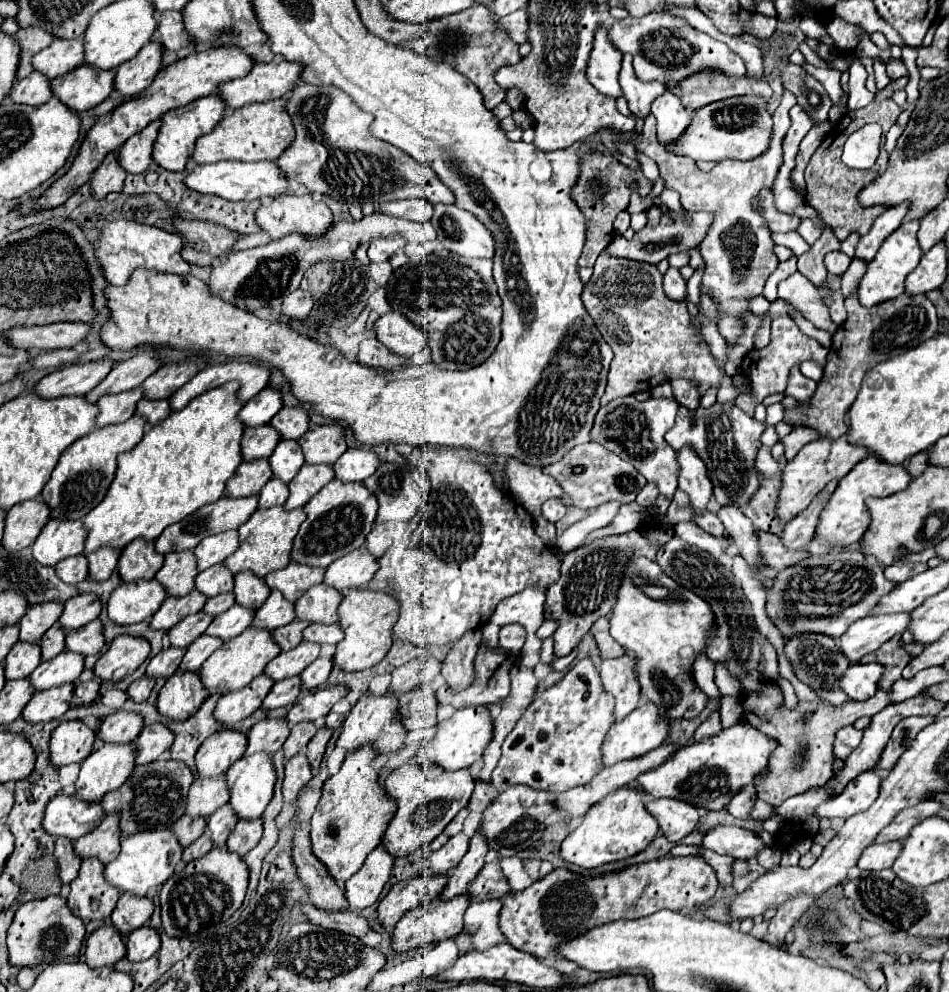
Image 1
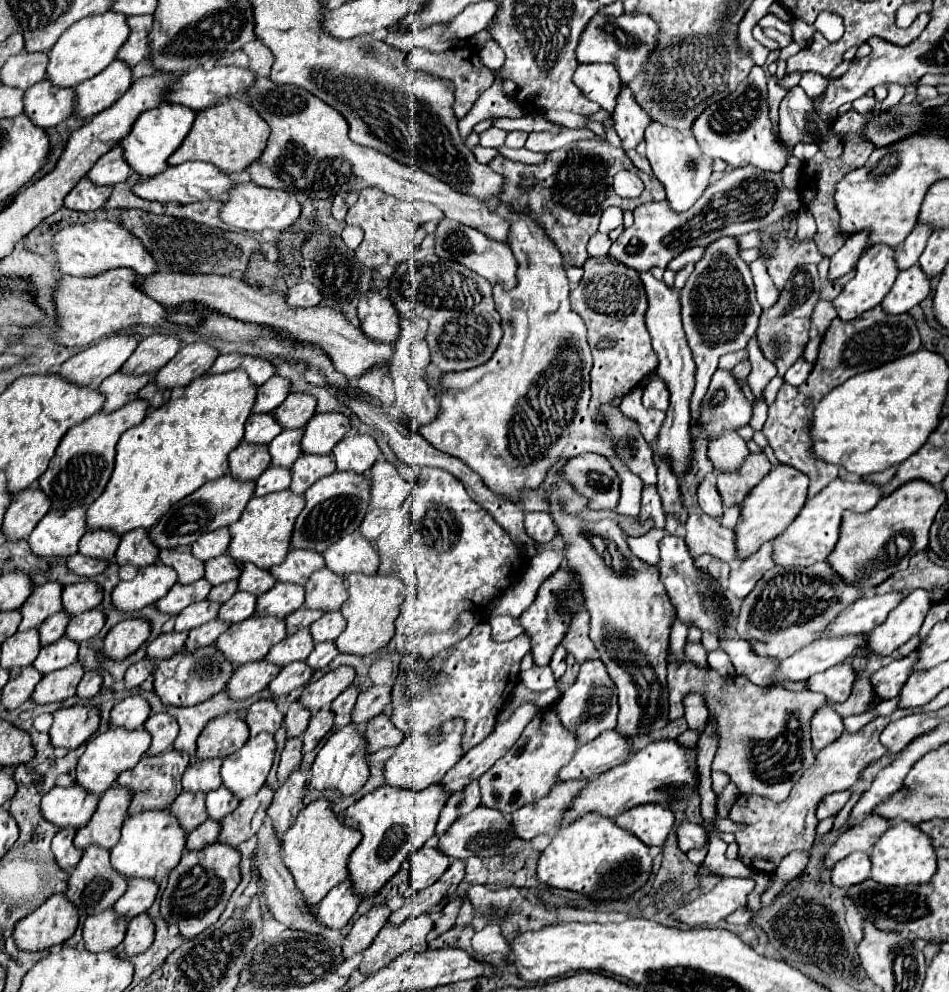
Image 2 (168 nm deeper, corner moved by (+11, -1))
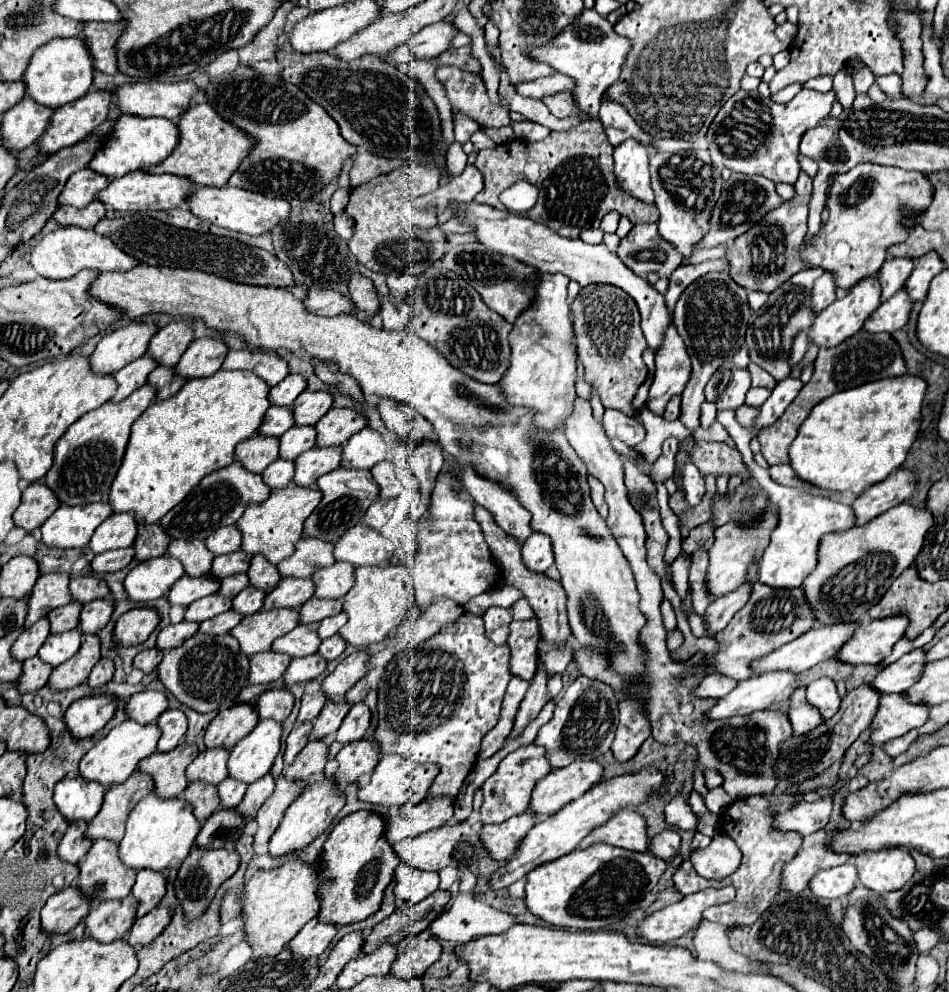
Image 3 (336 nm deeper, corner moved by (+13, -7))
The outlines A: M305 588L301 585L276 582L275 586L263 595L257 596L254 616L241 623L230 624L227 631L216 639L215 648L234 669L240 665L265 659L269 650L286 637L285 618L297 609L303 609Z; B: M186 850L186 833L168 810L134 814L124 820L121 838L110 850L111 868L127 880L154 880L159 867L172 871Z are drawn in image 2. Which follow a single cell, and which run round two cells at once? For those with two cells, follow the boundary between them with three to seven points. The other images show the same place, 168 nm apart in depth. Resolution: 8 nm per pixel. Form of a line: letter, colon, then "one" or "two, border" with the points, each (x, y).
A: two, border (254, 616), (269, 616), (284, 618)
B: one

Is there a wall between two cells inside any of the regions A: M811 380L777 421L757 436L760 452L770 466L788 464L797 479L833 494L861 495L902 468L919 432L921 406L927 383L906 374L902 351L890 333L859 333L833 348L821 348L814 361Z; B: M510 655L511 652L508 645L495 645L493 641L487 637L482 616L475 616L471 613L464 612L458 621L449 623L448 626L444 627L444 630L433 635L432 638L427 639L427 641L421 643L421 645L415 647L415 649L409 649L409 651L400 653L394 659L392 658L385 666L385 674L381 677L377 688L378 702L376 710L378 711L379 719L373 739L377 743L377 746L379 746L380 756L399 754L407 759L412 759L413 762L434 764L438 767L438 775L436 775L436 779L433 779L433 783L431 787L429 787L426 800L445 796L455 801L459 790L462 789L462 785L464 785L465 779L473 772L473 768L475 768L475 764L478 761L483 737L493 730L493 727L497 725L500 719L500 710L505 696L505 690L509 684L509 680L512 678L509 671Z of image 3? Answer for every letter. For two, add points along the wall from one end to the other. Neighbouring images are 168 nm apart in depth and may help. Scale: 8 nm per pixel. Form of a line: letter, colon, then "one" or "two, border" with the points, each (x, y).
A: two, border (906, 374), (869, 380), (823, 398), (796, 430), (787, 450), (788, 463)
B: one

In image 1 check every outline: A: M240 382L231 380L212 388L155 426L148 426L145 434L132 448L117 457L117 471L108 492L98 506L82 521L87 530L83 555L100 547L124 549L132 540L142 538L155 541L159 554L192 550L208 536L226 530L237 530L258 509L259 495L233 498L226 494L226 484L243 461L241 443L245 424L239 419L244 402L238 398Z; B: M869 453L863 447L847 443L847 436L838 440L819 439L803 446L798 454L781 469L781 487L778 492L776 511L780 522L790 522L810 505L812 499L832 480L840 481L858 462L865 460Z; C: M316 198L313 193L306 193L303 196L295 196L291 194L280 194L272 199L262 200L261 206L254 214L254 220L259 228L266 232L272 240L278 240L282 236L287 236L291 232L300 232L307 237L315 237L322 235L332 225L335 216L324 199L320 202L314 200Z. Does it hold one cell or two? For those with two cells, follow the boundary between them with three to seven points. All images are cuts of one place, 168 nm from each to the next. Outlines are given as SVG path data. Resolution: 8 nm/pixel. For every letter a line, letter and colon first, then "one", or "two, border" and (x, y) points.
A: two, border (225, 494), (214, 501), (211, 500), (197, 507), (181, 520), (171, 523), (155, 541)
B: one
C: one

